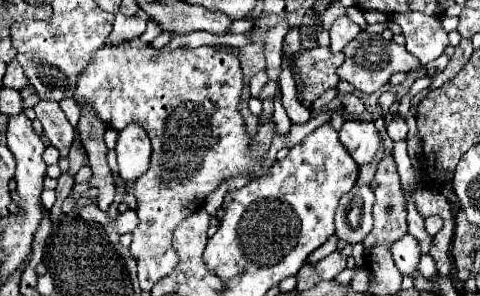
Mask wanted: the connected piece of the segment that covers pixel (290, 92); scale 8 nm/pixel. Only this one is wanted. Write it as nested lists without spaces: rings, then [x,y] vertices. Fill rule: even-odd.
[[[283,51],[283,63],[281,63],[281,75],[279,75],[279,87],[281,87],[281,99],[283,99],[283,107],[289,115],[289,119],[295,123],[295,125],[301,125],[301,123],[307,123],[311,113],[309,109],[297,99],[297,89],[295,89],[295,79],[293,79],[293,73],[291,73],[291,55],[287,55]]]

